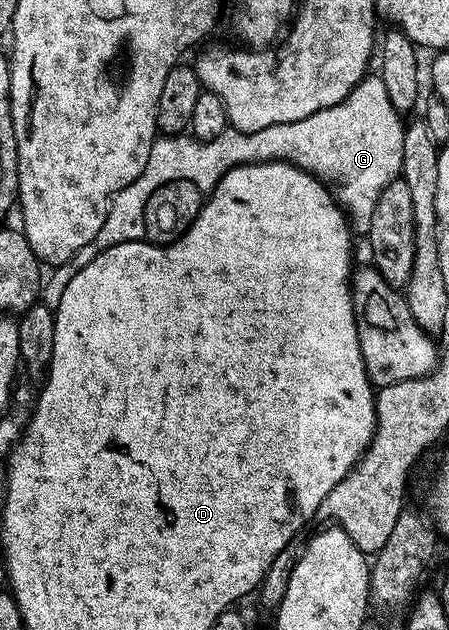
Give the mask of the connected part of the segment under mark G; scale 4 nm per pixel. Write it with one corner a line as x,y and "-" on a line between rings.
368,74
344,100
337,102
337,106
317,110
317,114
309,114
309,118
301,118
297,122
265,126
265,130
248,132
245,138
235,138
239,140
196,140
190,134
160,135
149,150
145,170
141,170
141,174
137,174
137,178
133,178
133,182
129,182
129,186
125,186
125,190
111,200
105,223
101,225
101,230
97,230
97,238
89,246
81,246
69,262
50,269
51,277
48,280
46,277
41,284
42,303
52,310
58,306
61,294
65,294
65,286
69,286
69,278
75,277
81,266
89,266
89,262
93,262
93,258
109,246
144,239
147,234
145,202
149,202
158,188
174,180
188,180
196,184
200,192
210,194
227,169
236,168
238,164
285,160
303,168
327,185
335,203
346,211
352,229
366,234
377,198
381,198
381,190
401,176
405,124
399,120
402,120
401,114
393,102
389,102
382,75

